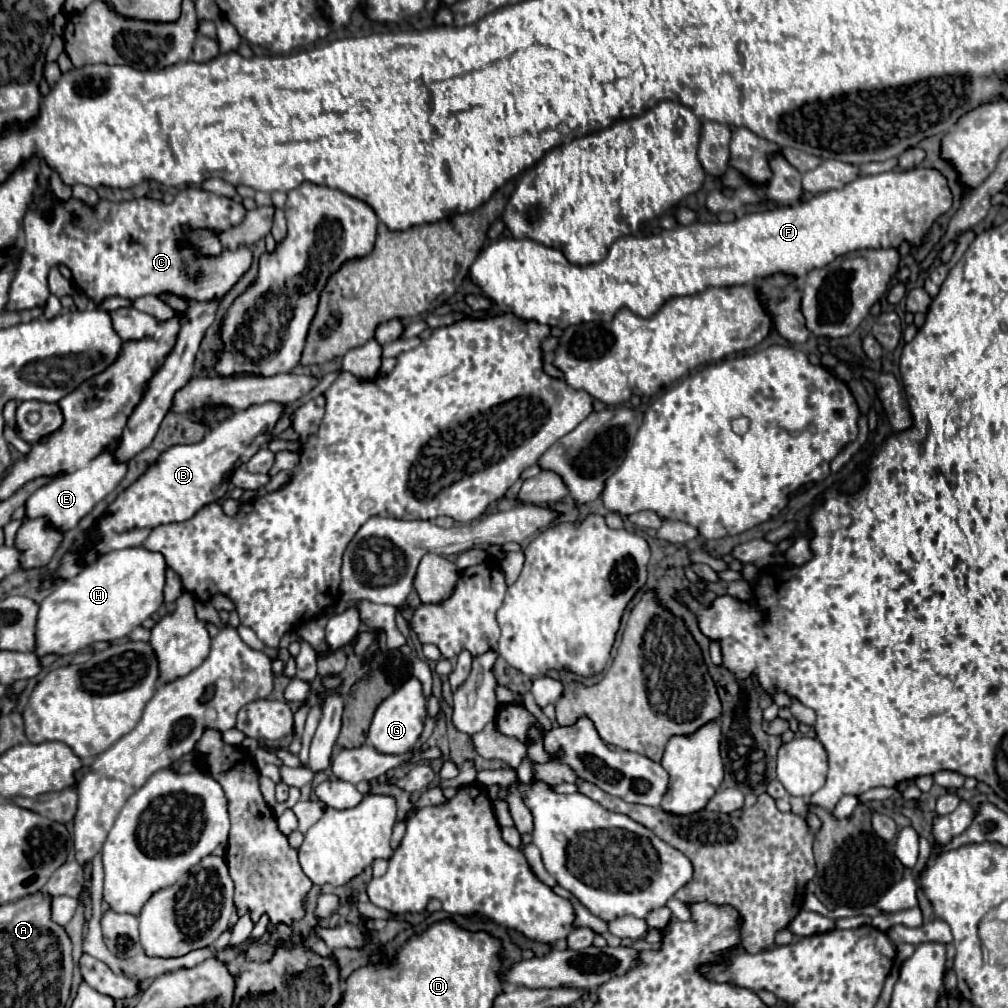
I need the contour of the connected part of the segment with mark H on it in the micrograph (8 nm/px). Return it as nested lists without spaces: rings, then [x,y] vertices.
[[[130,547],[122,551],[110,551],[90,563],[82,573],[58,585],[42,603],[38,611],[38,625],[36,625],[36,643],[34,653],[38,659],[44,655],[70,655],[76,653],[96,641],[116,641],[126,637],[134,627],[142,625],[152,613],[162,605],[162,589],[164,589],[164,571],[166,561],[160,553],[148,551],[144,547]]]

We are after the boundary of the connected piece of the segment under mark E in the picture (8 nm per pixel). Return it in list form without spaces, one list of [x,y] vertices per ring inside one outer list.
[[[106,451],[92,459],[86,467],[70,473],[56,477],[50,485],[42,485],[42,489],[36,489],[28,499],[26,499],[26,517],[28,519],[38,519],[38,517],[54,517],[56,531],[66,533],[78,525],[78,521],[88,515],[96,503],[100,503],[106,495],[110,495],[116,485],[122,481],[126,475],[126,465],[116,463],[112,457],[112,451]]]

